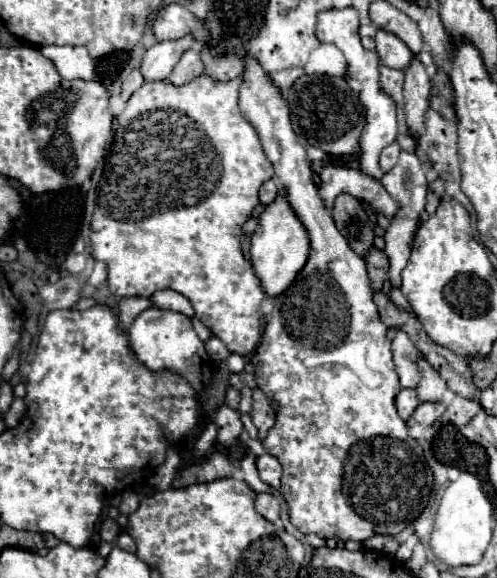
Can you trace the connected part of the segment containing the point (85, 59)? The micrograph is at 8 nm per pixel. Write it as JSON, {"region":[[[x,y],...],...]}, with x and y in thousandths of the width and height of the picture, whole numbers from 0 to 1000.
{"region":[[[85,80],[80,90],[109,107],[125,135],[189,138],[189,104],[169,80]]]}

